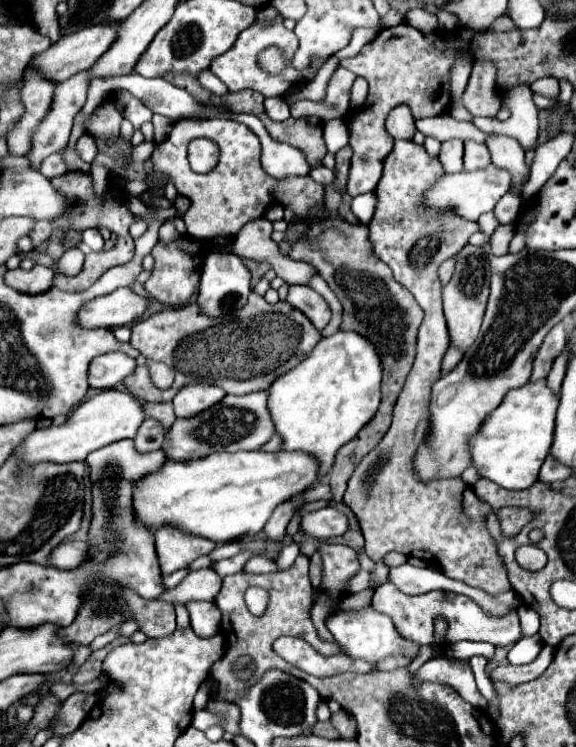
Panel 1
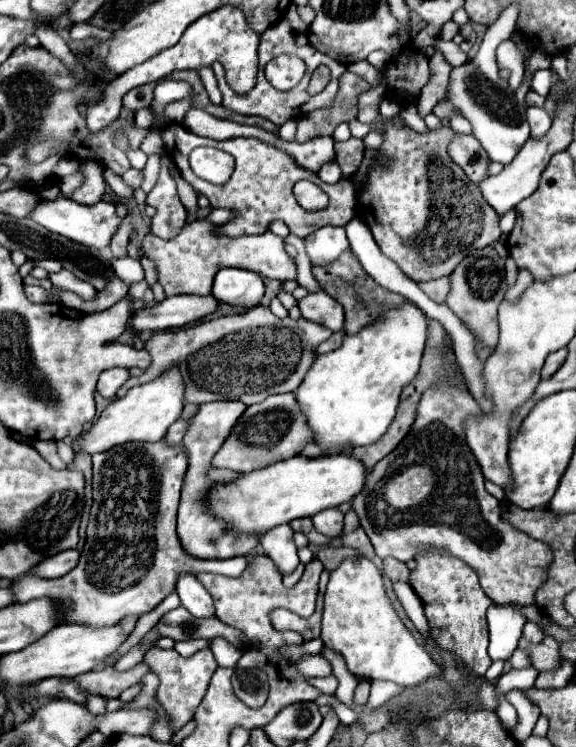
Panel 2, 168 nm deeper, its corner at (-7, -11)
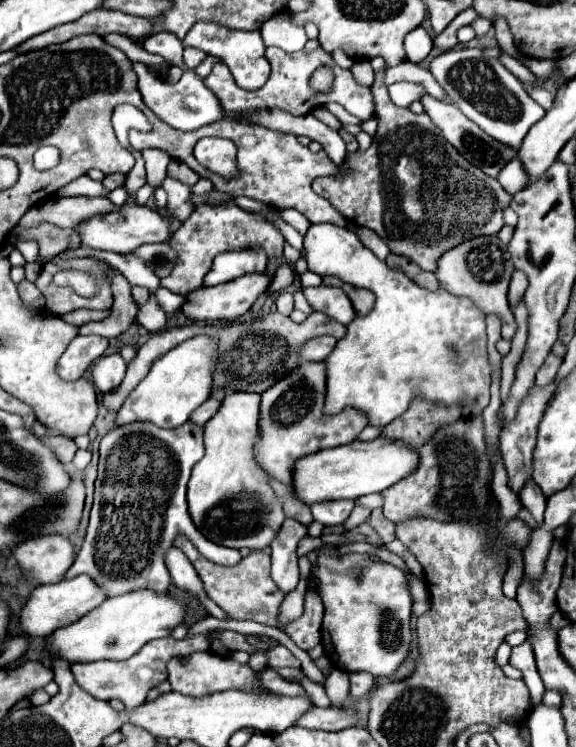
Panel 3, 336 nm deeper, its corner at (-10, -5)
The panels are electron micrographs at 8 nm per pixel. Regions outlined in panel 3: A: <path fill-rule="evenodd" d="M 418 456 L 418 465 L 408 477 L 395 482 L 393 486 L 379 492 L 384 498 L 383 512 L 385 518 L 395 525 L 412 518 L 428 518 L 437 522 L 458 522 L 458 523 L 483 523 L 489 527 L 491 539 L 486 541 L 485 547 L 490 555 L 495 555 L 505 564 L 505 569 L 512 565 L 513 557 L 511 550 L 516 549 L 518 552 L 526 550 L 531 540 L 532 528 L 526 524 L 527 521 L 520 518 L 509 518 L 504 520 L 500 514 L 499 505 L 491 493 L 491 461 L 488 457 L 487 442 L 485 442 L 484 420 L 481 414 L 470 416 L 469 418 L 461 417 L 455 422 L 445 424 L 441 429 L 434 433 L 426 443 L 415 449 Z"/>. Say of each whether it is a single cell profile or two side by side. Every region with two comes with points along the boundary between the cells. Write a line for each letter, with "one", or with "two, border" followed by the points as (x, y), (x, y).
A: one

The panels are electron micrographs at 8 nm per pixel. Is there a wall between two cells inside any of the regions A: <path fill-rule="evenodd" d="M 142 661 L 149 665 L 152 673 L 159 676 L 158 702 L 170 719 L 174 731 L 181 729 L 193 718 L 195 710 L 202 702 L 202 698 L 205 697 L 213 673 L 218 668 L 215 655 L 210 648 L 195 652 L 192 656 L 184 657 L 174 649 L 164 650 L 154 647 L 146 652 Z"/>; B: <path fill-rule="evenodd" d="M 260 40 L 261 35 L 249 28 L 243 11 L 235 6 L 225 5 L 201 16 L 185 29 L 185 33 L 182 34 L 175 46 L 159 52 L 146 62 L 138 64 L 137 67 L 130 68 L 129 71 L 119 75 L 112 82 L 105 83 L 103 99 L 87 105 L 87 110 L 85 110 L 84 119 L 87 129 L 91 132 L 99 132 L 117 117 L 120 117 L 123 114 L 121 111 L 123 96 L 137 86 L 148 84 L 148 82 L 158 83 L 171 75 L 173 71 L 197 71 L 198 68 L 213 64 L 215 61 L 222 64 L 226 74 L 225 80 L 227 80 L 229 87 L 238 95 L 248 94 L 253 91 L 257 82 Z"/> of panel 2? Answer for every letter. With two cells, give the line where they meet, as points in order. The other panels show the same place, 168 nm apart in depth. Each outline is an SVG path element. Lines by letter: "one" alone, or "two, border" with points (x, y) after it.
A: one
B: one

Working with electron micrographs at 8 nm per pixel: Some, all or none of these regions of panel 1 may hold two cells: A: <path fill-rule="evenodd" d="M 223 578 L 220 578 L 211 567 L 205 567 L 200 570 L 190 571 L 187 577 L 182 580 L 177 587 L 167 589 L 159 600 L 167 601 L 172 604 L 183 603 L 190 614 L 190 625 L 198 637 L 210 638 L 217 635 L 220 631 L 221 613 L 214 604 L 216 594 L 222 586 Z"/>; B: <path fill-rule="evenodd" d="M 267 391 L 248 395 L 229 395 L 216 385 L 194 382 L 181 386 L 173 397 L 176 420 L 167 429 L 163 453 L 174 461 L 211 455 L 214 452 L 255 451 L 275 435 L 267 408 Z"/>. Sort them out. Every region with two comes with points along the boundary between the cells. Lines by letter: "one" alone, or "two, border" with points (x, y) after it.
A: two, border (212, 602), (196, 599), (189, 600), (185, 604)
B: two, border (226, 393), (207, 408), (191, 416), (176, 418)

